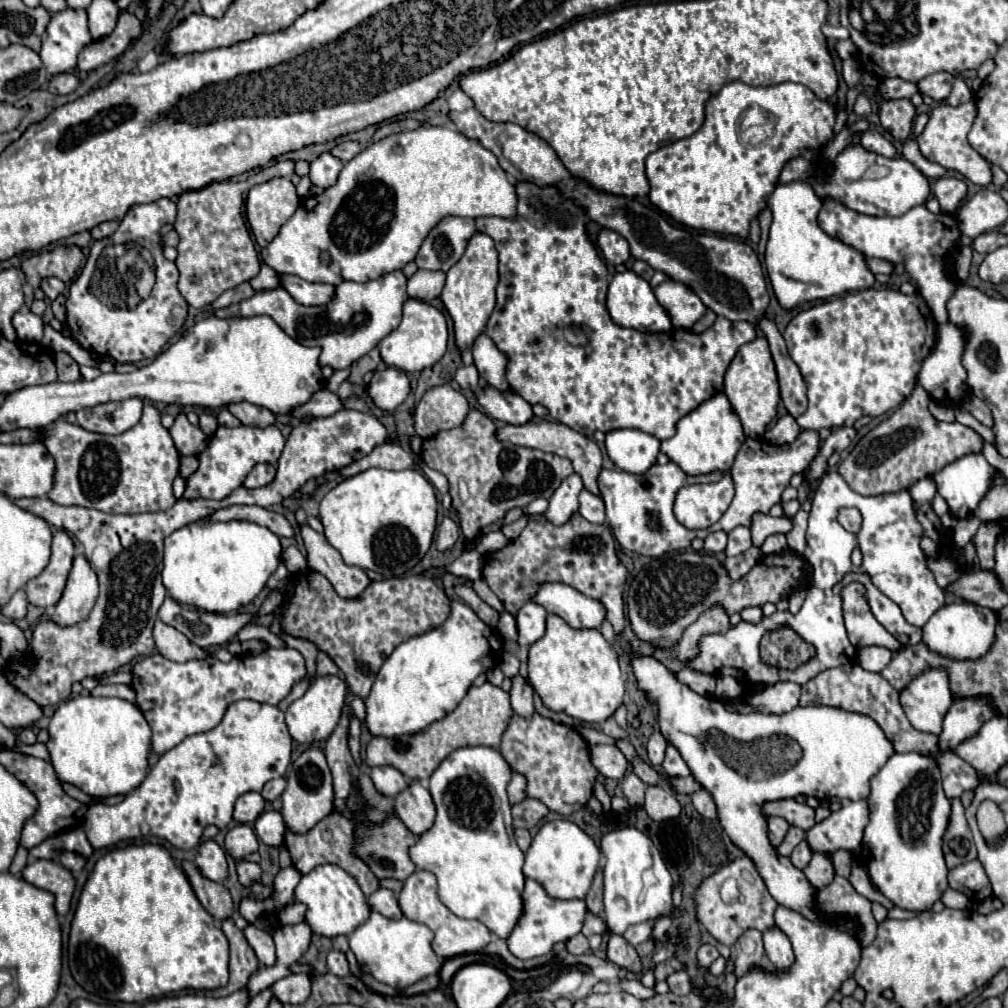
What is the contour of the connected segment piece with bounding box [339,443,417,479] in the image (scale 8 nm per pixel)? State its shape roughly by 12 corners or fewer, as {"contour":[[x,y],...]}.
{"contour":[[381,443],[363,459],[343,467],[343,479],[371,467],[409,469],[417,455]]}

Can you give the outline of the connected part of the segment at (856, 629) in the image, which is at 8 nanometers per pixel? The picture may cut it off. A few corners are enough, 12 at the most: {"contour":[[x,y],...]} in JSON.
{"contour":[[861,583],[841,591],[849,641],[861,649],[901,643],[873,617]]}

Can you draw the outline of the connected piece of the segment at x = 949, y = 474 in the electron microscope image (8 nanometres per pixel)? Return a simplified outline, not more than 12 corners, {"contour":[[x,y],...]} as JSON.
{"contour":[[981,453],[933,475],[951,515],[967,519],[989,493],[997,469]]}

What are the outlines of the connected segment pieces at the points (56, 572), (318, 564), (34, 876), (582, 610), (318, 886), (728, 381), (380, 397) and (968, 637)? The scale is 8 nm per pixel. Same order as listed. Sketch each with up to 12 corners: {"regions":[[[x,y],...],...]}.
{"regions":[[[53,535],[51,563],[25,587],[29,603],[57,605],[73,557],[73,541]],[[299,527],[311,569],[339,597],[359,599],[369,587],[361,567],[345,565],[325,535]],[[37,859],[23,879],[55,895],[65,915],[75,893],[73,873],[53,859]],[[563,583],[533,601],[573,629],[601,629],[607,611]],[[339,865],[303,875],[295,899],[323,937],[351,935],[371,915]],[[765,337],[731,361],[723,393],[751,439],[777,415],[779,383]],[[375,371],[367,393],[375,405],[393,411],[409,395],[405,371]],[[951,603],[923,627],[941,655],[977,659],[991,647],[999,615]]]}

